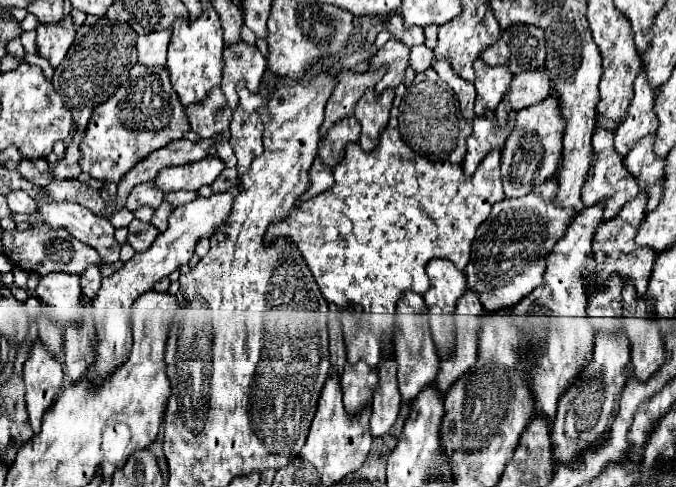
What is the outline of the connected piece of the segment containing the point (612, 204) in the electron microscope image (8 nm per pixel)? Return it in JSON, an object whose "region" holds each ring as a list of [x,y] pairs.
{"region":[[[596,122],[592,146],[594,146],[592,166],[590,166],[586,182],[582,186],[582,202],[584,202],[584,206],[592,206],[596,202],[604,202],[604,218],[610,220],[610,218],[614,218],[620,212],[620,208],[628,200],[636,198],[640,188],[638,188],[638,182],[634,182],[634,176],[630,176],[630,172],[626,170],[626,166],[622,162],[624,158],[618,156],[616,148],[614,148],[614,132],[606,132],[606,128],[598,128],[598,122]]]}

